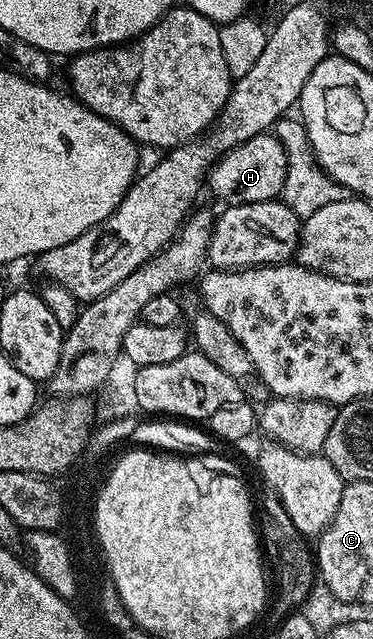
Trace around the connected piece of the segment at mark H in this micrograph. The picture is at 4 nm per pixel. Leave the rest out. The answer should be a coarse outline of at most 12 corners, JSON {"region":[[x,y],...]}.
{"region":[[274,133],[232,148],[211,166],[223,204],[278,199],[286,153]]}

